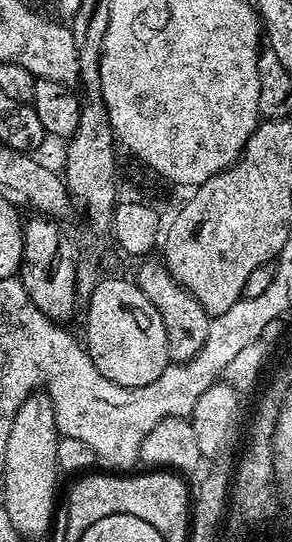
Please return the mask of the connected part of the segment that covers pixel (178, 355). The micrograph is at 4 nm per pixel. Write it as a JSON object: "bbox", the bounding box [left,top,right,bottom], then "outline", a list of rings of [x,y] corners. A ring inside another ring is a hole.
{"bbox":[135,257,210,363],"outline":[[[144,257],[138,263],[140,266],[135,283],[163,318],[164,328],[168,330],[170,359],[176,363],[186,363],[201,350],[208,334],[210,317],[201,303],[170,276],[164,261],[155,257]]]}

